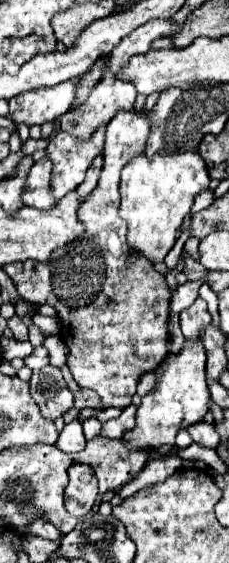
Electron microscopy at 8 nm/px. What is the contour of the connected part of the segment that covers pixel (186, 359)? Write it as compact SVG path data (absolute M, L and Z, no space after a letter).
M186 339L180 353L170 353L160 367L154 371L156 385L154 389L142 397L142 403L136 413L136 427L124 435L132 449L152 449L158 455L168 455L174 447L174 437L178 429L190 427L204 419L210 405L210 391L206 385L206 349L202 347L202 339L196 341Z

